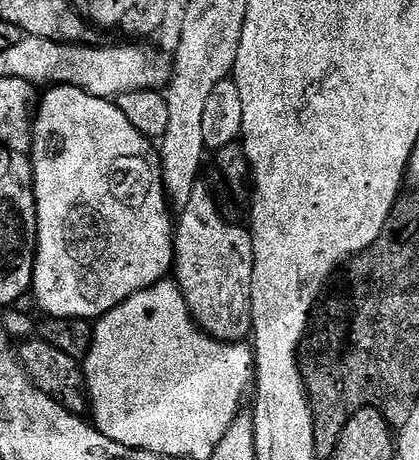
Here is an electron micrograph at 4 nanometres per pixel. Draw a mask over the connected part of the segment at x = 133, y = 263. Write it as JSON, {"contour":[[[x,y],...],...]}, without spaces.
{"contour":[[[52,85],[47,93],[38,98],[37,108],[31,122],[31,166],[35,184],[35,206],[37,207],[37,243],[35,244],[35,270],[31,280],[30,292],[35,293],[35,301],[49,317],[61,319],[85,319],[91,321],[104,317],[113,307],[125,303],[137,291],[145,291],[158,281],[164,280],[172,272],[175,264],[175,234],[173,232],[173,213],[169,208],[166,193],[163,192],[163,172],[159,166],[156,146],[142,137],[125,119],[114,100],[94,97],[72,85]]]}

